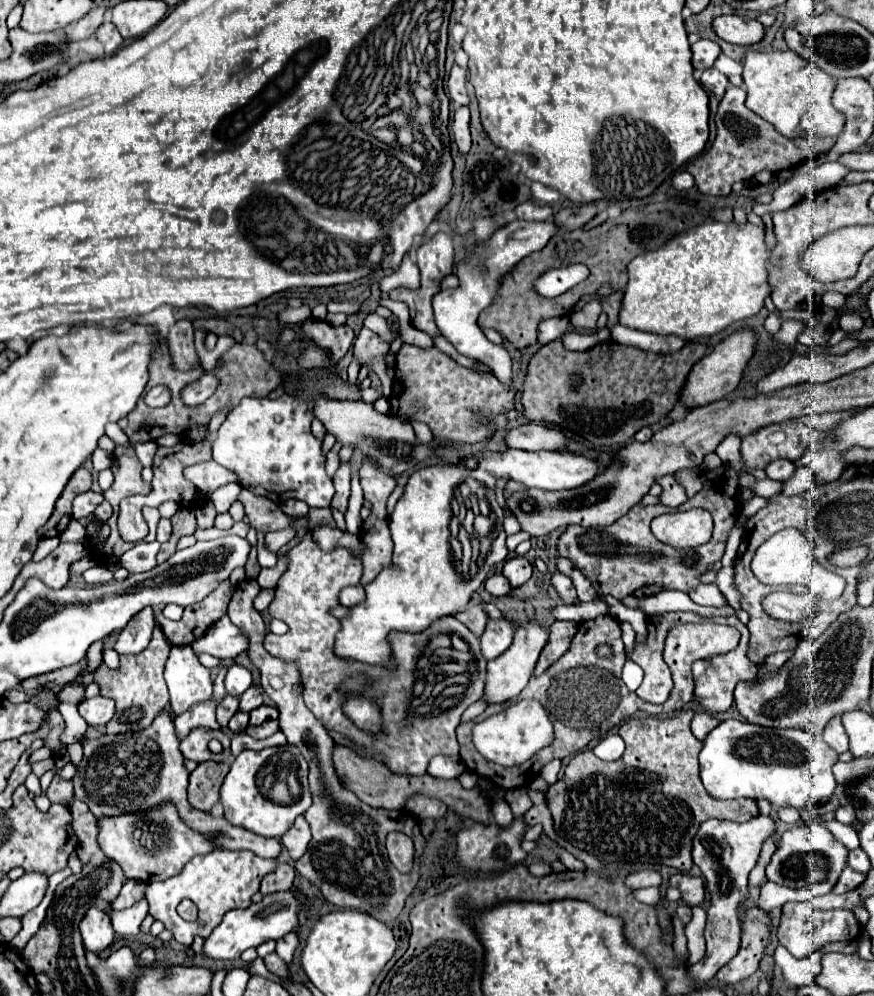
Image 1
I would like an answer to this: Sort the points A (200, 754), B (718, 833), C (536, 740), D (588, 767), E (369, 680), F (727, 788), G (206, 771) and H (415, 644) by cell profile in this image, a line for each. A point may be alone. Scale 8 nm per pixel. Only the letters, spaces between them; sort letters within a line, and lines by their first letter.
A
B
C
D
E H
F
G

